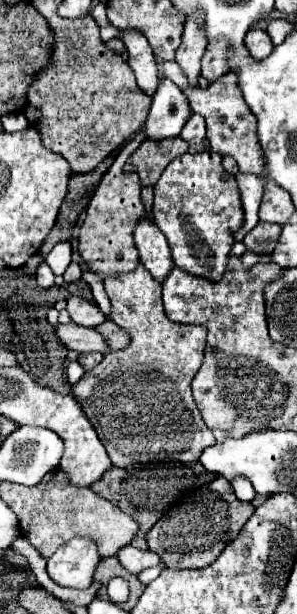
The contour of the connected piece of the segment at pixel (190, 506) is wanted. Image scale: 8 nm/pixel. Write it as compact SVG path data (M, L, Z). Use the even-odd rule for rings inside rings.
M217 477L205 483L189 501L173 505L147 535L147 545L171 569L203 569L209 567L219 553L237 537L247 519L253 515L253 503L243 503L235 497L229 481Z

